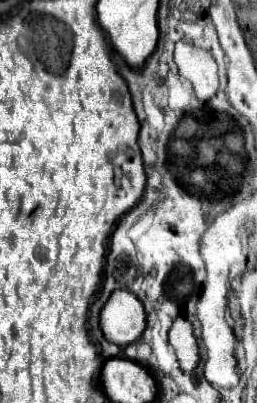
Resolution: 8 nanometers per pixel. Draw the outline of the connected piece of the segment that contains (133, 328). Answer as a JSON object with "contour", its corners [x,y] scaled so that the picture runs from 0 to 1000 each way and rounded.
{"contour":[[[444,720],[389,769],[389,814],[405,839],[467,864],[529,849],[568,814],[553,749],[490,720]]]}

